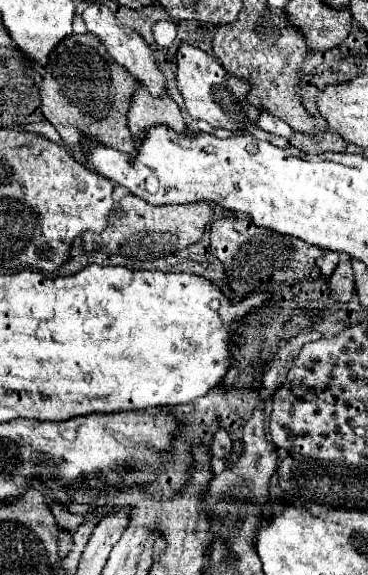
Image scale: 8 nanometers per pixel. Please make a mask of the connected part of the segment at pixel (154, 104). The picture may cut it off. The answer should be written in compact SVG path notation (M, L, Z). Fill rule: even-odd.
M137 82L137 88L131 94L127 120L135 142L139 142L147 126L155 126L155 124L167 124L173 130L179 130L181 134L185 132L185 122L181 118L181 110L177 102L167 92L161 96L153 96L147 90L147 86L141 82Z

